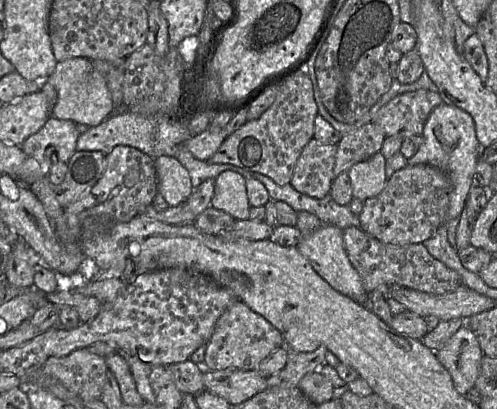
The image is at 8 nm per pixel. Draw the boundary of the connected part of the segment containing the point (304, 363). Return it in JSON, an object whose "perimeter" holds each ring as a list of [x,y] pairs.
{"perimeter":[[[319,346],[312,352],[290,351],[286,365],[272,376],[267,377],[267,387],[299,386],[300,380],[308,373],[316,371],[325,362],[327,348]]]}

